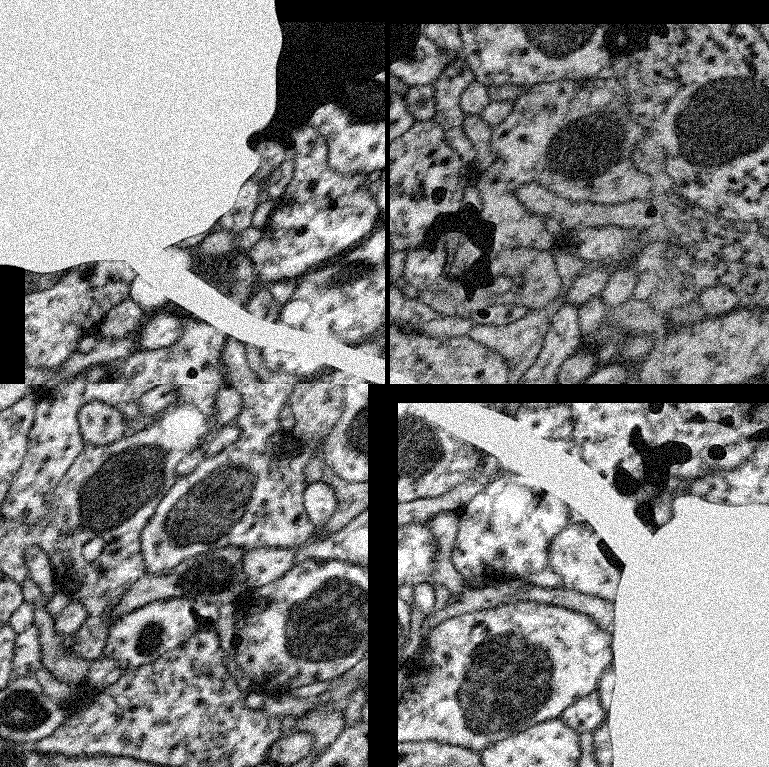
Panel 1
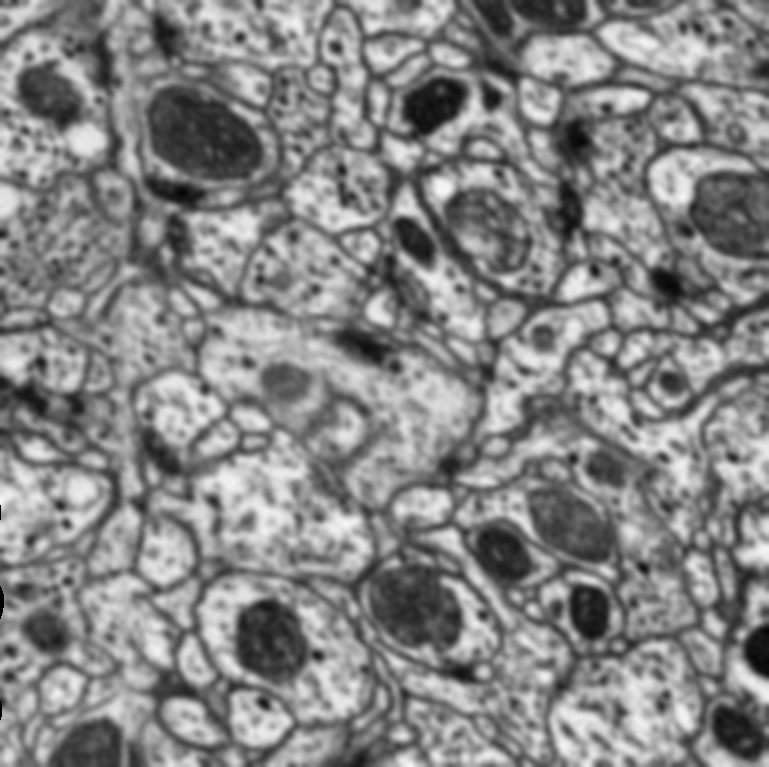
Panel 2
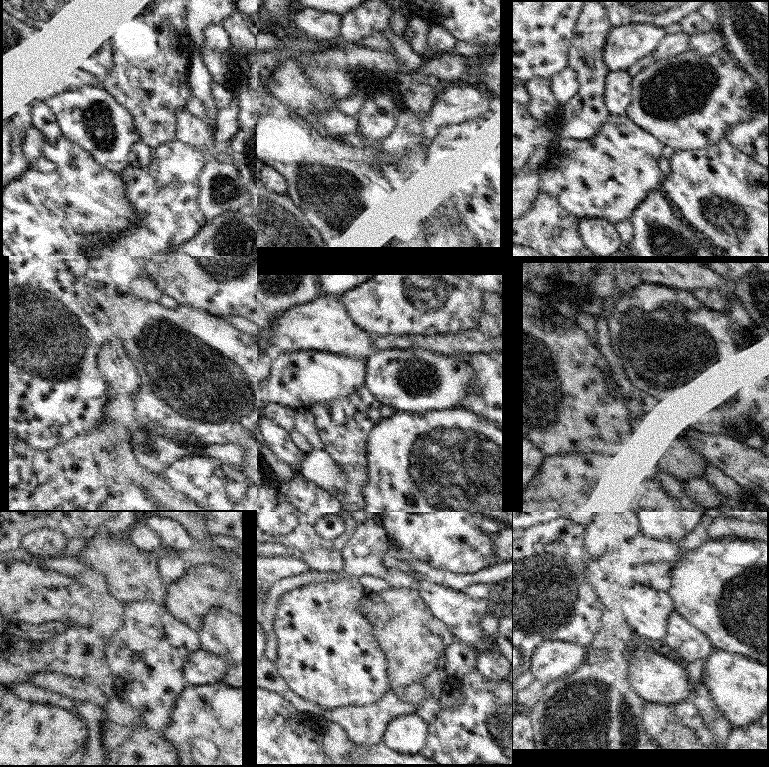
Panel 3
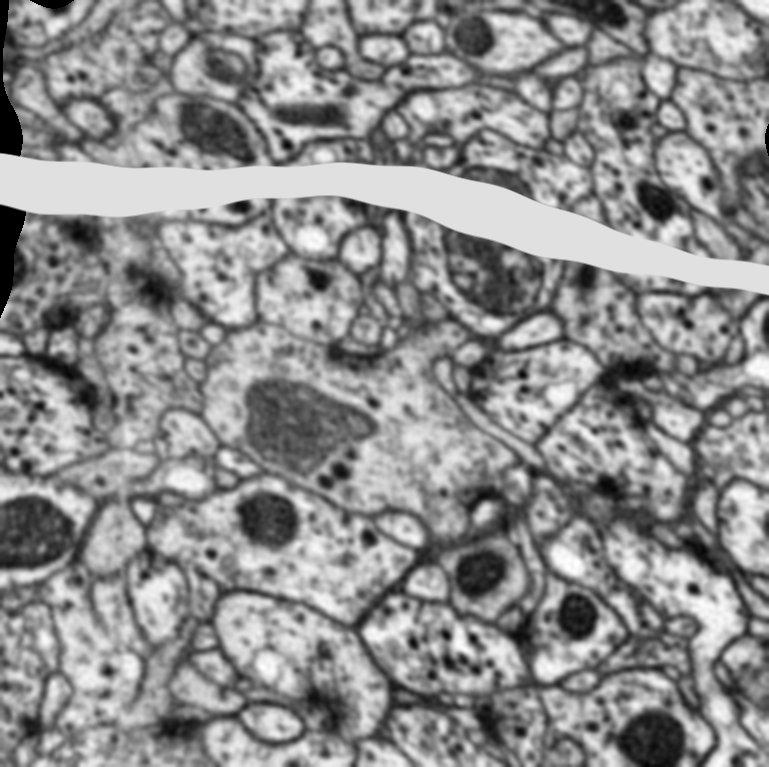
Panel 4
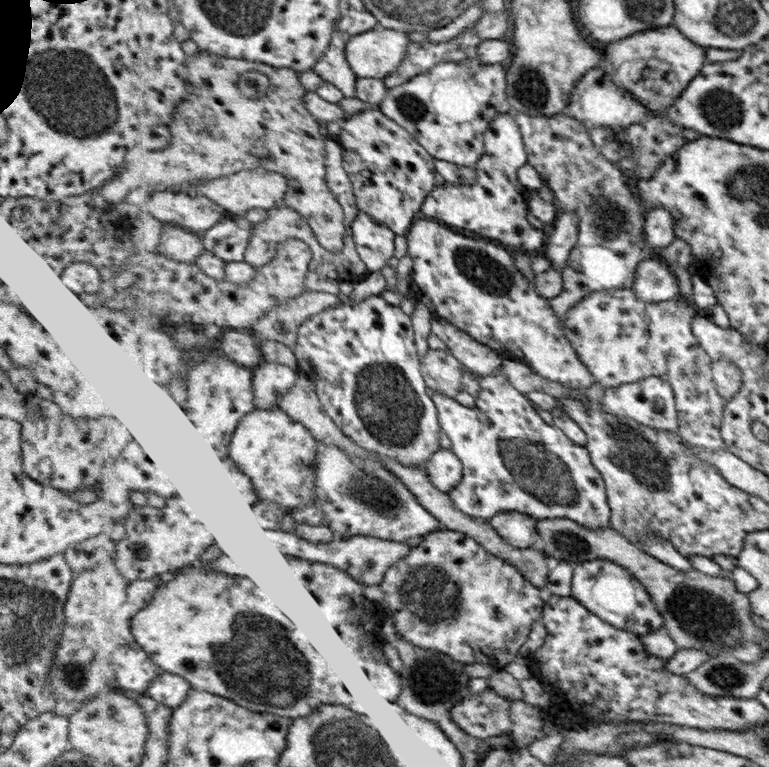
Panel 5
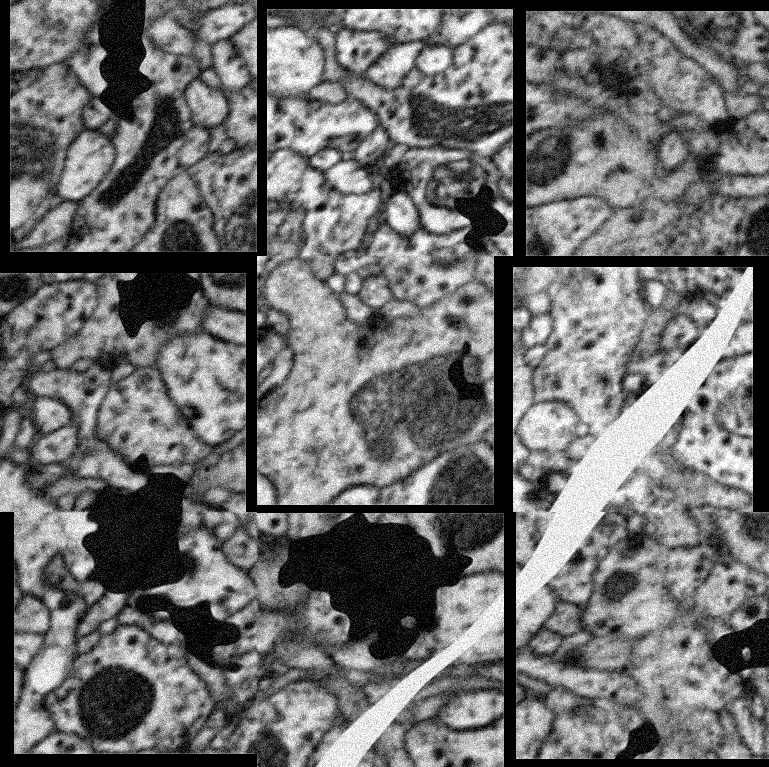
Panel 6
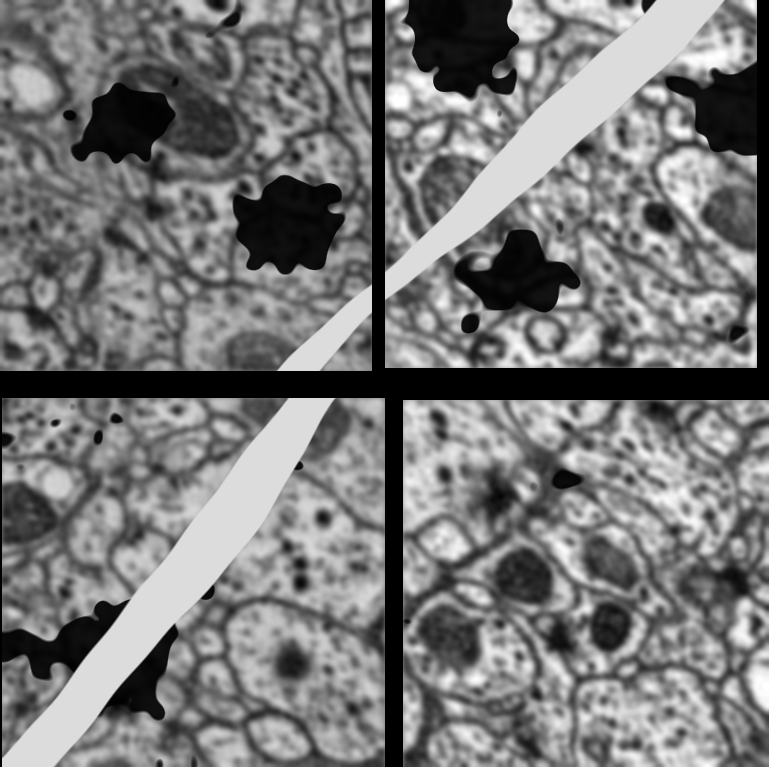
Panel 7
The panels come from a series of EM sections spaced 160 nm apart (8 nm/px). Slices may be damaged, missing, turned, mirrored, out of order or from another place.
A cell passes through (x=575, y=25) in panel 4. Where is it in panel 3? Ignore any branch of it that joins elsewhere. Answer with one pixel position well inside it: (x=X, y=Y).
(x=411, y=290)

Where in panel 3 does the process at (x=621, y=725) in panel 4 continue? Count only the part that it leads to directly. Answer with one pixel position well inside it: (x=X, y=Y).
(x=167, y=196)

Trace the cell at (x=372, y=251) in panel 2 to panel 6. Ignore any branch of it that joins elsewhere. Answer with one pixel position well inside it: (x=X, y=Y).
(x=401, y=217)

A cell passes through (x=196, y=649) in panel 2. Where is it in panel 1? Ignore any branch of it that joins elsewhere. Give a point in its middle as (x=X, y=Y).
(x=584, y=715)

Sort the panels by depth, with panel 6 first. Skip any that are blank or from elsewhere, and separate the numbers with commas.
6, 4, 7, 2, 3, 1, 5

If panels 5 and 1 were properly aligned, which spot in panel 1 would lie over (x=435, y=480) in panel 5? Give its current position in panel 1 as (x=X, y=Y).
(x=333, y=507)

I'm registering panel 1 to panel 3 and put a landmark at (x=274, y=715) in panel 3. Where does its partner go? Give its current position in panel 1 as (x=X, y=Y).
(x=483, y=512)

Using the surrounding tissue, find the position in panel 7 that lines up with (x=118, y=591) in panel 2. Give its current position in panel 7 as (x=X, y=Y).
(x=100, y=586)

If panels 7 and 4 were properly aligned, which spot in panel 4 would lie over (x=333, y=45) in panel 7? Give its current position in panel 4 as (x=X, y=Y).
(x=353, y=53)

